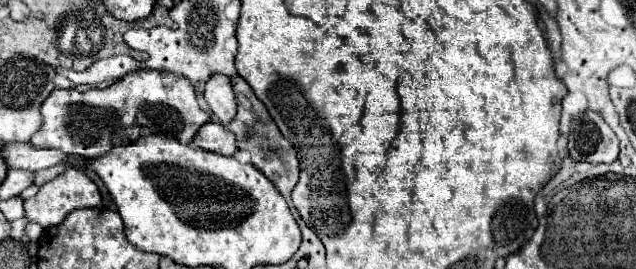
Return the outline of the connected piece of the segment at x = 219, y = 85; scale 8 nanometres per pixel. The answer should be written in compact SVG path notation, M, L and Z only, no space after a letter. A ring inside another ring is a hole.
M216 74L206 82L206 90L204 90L204 98L208 102L208 106L212 108L212 112L218 116L218 120L226 126L234 120L236 116L236 96L232 92L232 84L230 78Z

